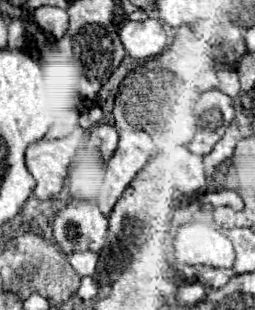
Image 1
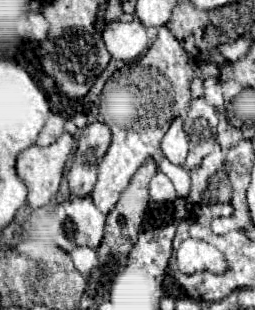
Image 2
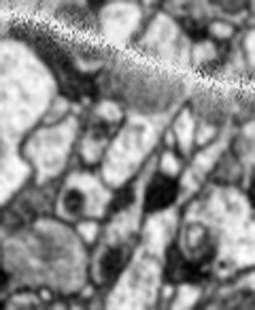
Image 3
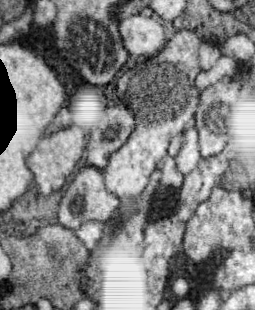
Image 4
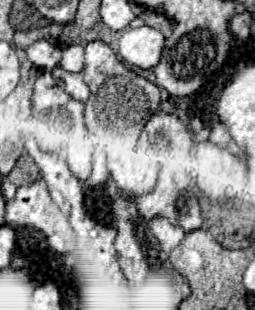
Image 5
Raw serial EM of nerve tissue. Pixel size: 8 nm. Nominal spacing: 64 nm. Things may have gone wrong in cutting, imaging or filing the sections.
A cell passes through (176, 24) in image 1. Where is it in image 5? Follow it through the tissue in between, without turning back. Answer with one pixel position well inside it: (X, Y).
(115, 11)

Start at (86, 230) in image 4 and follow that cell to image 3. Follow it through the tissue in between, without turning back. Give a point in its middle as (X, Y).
(89, 230)

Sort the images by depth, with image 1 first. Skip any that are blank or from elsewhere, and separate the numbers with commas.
1, 2, 3, 4, 5

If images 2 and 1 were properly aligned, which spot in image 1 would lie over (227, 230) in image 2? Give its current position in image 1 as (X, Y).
(231, 217)

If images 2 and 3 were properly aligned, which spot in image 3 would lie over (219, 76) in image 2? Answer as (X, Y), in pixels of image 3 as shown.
(215, 56)

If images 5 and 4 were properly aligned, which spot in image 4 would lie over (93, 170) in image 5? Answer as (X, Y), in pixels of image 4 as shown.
(167, 168)

